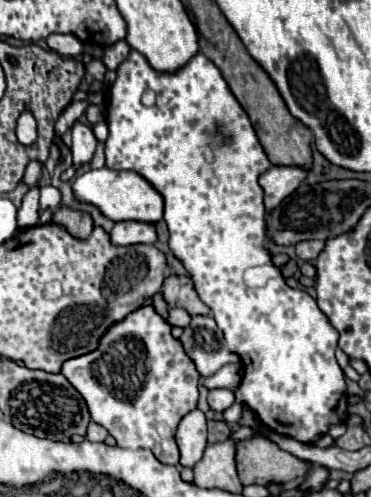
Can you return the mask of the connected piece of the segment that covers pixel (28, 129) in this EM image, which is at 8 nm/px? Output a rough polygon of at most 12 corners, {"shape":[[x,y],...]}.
{"shape":[[29,111],[17,121],[17,135],[37,135],[35,119]]}

